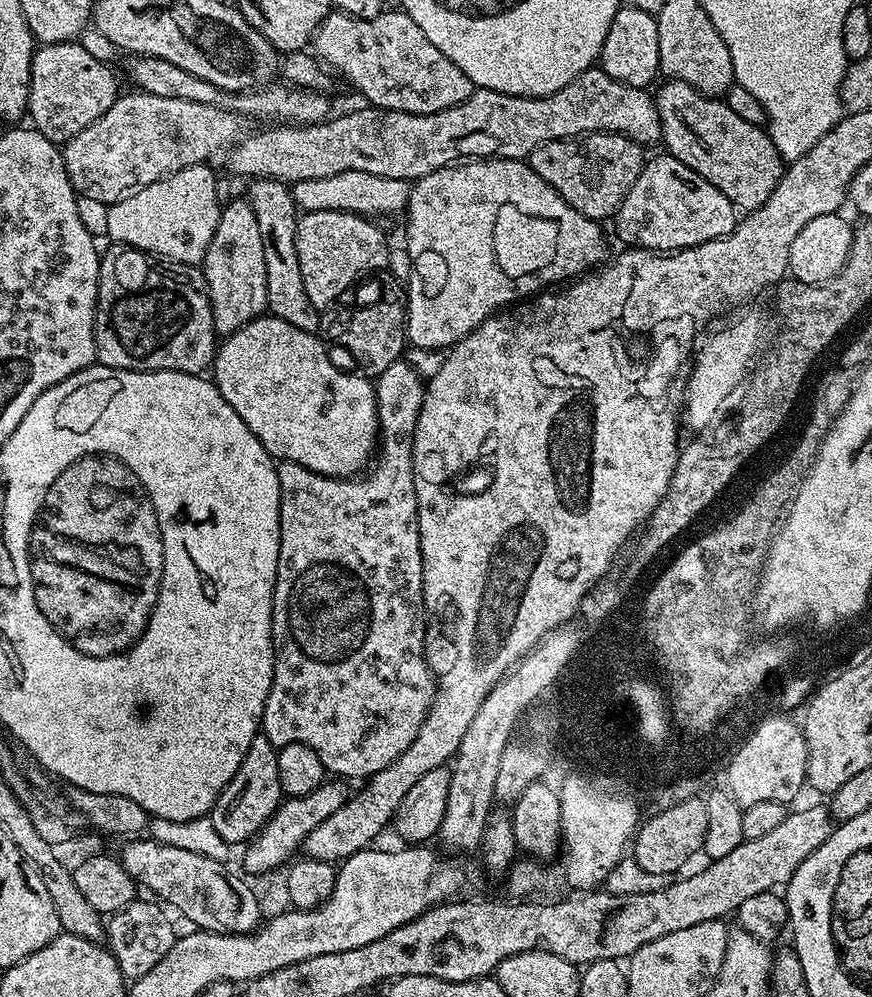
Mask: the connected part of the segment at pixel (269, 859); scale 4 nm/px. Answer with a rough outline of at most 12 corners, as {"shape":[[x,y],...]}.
{"shape":[[339,779],[287,797],[243,849],[252,877],[283,869],[349,800]]}

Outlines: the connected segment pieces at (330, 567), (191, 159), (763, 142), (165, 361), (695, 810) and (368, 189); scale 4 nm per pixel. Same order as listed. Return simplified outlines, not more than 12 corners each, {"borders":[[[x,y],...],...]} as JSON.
{"borders":[[[412,443],[359,478],[277,463],[262,735],[367,781],[436,696]],[[132,90],[63,145],[111,206],[244,139],[245,117]],[[665,79],[667,155],[741,213],[786,171],[767,131]],[[139,248],[100,258],[96,358],[213,367],[204,273]],[[697,795],[647,817],[630,852],[642,870],[679,873],[703,849]],[[362,170],[291,185],[301,213],[403,213],[410,184]]]}

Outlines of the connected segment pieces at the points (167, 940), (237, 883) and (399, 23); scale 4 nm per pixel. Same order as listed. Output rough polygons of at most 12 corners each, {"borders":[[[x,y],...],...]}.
{"borders":[[[133,900],[106,922],[128,980],[149,973],[178,938],[157,901]],[[132,838],[126,874],[189,925],[260,927],[260,900],[225,861]],[[403,10],[329,11],[321,64],[373,108],[434,114],[474,85]]]}

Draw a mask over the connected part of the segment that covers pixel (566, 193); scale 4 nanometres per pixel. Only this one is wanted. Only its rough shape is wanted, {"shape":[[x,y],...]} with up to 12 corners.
{"shape":[[629,136],[542,142],[526,158],[578,214],[615,217],[646,163]]}

